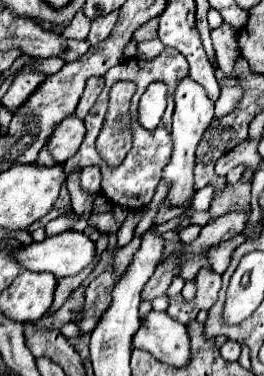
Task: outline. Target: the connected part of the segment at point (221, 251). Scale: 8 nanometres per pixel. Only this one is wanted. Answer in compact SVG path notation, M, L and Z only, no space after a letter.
M239 234L239 236L235 236L233 240L223 242L223 244L215 246L215 248L211 248L211 252L207 254L207 258L211 260L213 270L215 270L217 274L223 274L223 272L227 270L229 260L231 260L231 252L233 252L233 248L237 248L237 246L239 246L239 244L243 244L243 242L245 242L245 236L243 236L243 234Z

